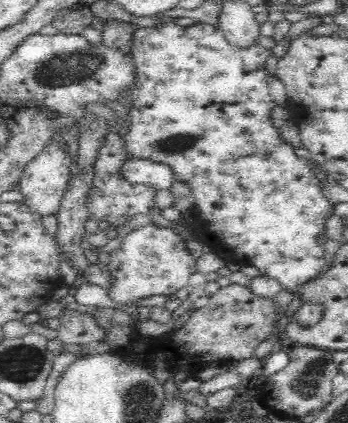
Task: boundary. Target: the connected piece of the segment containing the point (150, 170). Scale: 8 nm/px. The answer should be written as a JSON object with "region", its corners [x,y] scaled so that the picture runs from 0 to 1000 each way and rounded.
{"region":[[[425,374],[379,376],[362,383],[362,418],[385,433],[431,433],[454,442],[454,452],[494,440],[506,409],[489,390]]]}

